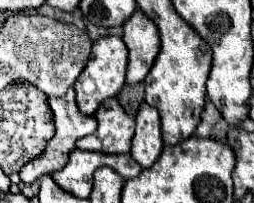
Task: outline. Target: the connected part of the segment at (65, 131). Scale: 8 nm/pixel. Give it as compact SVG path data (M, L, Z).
M73 88L65 96L61 96L61 98L49 98L49 106L51 106L53 118L55 118L55 136L49 140L47 148L35 160L29 160L25 164L25 168L19 172L19 176L21 176L21 180L25 184L31 184L33 180L37 180L37 178L41 178L45 174L51 174L55 170L61 170L67 164L69 152L75 148L75 142L79 138L87 136L87 134L93 134L95 128L97 128L97 120L93 116L85 116L85 114L79 112L79 108L75 104L75 90Z

